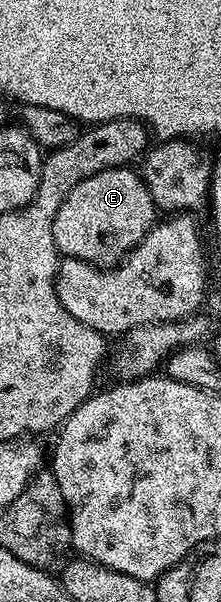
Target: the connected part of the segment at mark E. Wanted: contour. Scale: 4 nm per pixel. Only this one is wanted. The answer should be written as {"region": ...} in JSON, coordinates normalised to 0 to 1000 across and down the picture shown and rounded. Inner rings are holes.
{"region":[[[620,279],[457,281],[308,317],[271,350],[253,350],[235,390],[281,427],[339,427],[489,447],[588,425],[661,395],[661,385],[706,370],[697,354],[697,332]]]}

